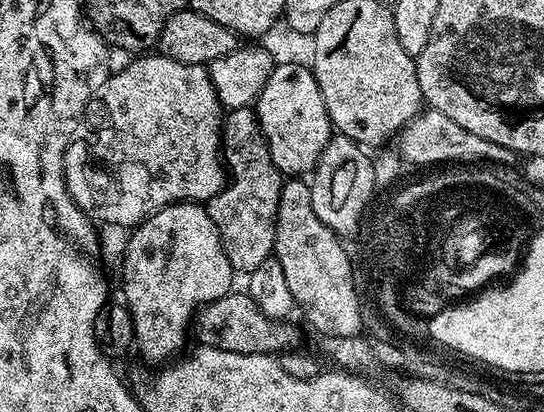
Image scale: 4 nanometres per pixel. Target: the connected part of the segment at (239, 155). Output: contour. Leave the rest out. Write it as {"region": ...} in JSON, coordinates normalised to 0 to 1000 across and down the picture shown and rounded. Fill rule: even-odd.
{"region":[[[461,257],[425,262],[410,282],[404,313],[408,386],[415,398],[412,456],[379,500],[404,568],[415,624],[428,660],[474,653],[507,597],[507,517],[522,434],[496,381],[489,333]]]}

